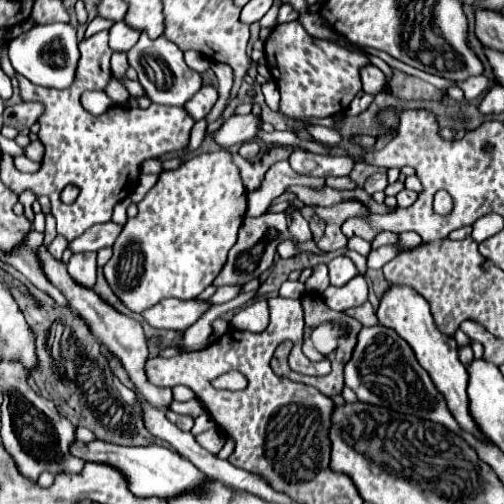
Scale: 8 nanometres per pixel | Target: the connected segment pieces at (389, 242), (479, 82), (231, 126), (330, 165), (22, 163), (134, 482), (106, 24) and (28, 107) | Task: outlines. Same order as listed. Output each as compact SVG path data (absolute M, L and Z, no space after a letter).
M389 230L385 232L379 232L373 242L371 242L371 248L379 248L379 246L397 246L399 244L399 234L393 234Z
M484 75L473 76L465 81L457 82L457 85L463 92L465 92L465 98L467 100L473 100L481 95L483 92L487 92L491 86L497 86L499 82L495 78L487 80Z
M249 112L245 116L231 116L217 132L215 142L223 148L231 148L235 144L243 144L257 134L257 126L261 122L261 116Z
M295 150L289 158L291 168L297 174L303 176L347 176L353 168L351 158L343 156L321 156L321 154L311 154L307 150Z
M17 156L15 158L15 166L21 170L21 172L37 172L37 168L41 168L41 164L39 162L33 162L33 160L29 160L29 158L25 158L25 156Z
M95 440L91 444L83 444L83 442L75 442L71 446L73 456L83 458L85 462L103 462L103 464L111 464L115 468L119 468L127 482L129 482L129 490L135 496L159 496L159 498L177 498L177 494L203 494L207 490L209 478L205 478L205 474L201 474L201 470L197 470L187 458L181 458L181 454L175 454L175 450L157 446L157 444L149 444L149 446L113 446L109 442L101 442Z
M97 16L97 18L93 18L93 20L87 24L85 36L93 36L93 34L97 34L99 30L109 30L111 26L113 26L113 20L105 20L105 18Z
M21 102L17 106L7 106L5 112L3 112L3 122L5 126L13 126L17 128L19 132L25 130L25 128L31 128L37 118L41 116L43 112L43 106L39 102Z

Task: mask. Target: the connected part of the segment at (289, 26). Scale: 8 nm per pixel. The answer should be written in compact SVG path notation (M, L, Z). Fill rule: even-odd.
M285 22L273 28L265 40L265 58L281 92L279 110L289 118L327 118L345 112L353 96L361 90L359 68L369 62L363 54L307 34L299 22Z

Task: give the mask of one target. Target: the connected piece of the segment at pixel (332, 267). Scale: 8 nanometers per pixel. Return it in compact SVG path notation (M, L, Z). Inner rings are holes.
M337 256L327 266L329 266L329 276L331 276L333 286L343 286L353 276L357 276L357 268L351 262L351 258L347 258L347 256Z

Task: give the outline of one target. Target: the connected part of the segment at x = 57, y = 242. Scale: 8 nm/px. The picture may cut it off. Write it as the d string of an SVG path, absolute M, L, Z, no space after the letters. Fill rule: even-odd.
M57 234L55 236L55 240L49 244L49 252L55 256L55 258L61 258L61 254L63 254L63 250L67 248L67 238L65 236L61 236L61 234Z

